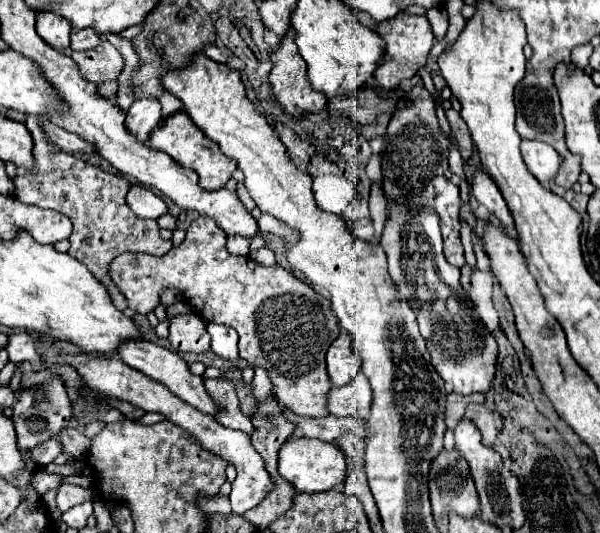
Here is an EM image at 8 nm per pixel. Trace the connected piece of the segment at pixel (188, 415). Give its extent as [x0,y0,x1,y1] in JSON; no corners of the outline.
[46,348,274,514]

